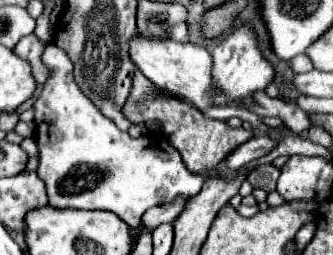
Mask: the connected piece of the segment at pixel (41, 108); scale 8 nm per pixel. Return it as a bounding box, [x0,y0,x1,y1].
[34,45,204,229]

